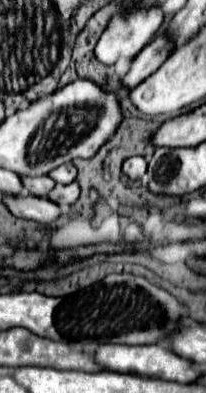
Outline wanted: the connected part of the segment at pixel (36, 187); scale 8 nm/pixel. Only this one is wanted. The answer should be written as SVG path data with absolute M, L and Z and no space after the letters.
M21 177L21 183L27 193L37 195L37 197L47 197L47 193L55 187L55 181L45 177Z

